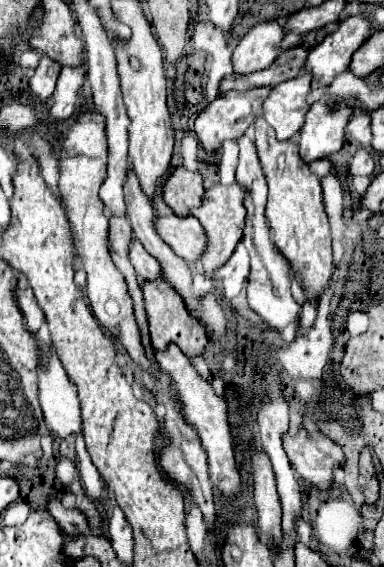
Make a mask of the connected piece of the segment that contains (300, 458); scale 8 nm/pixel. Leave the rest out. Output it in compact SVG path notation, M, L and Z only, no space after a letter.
M298 428L296 434L284 434L284 450L302 480L326 490L332 484L332 468L342 462L342 450L328 436Z

